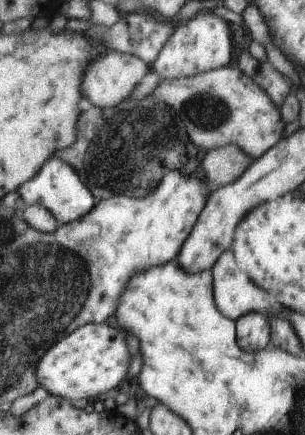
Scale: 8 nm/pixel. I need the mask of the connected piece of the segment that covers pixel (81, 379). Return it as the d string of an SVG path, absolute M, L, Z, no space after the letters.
M106 325L80 326L50 347L33 370L32 380L38 381L49 395L70 401L88 399L102 395L118 387L130 369L130 349L126 345L126 333L118 326Z

